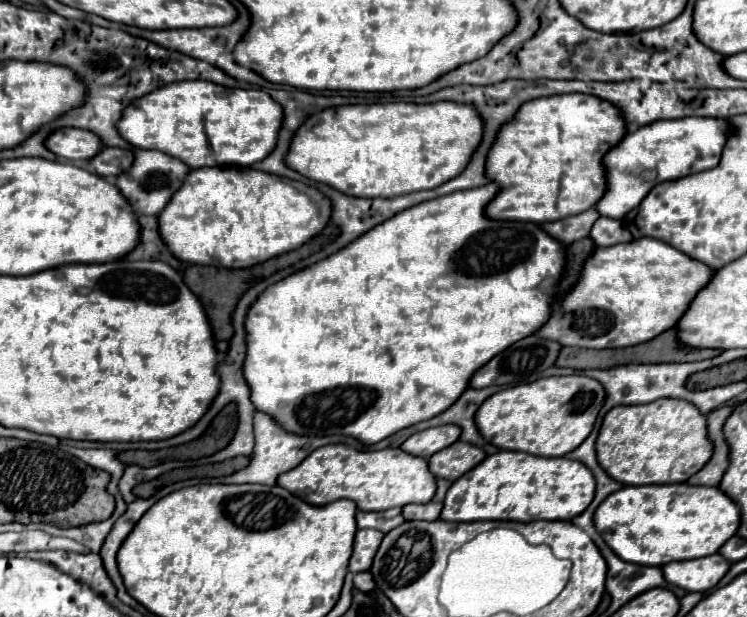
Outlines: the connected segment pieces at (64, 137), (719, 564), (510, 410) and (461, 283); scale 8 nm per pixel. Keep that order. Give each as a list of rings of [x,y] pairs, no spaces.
[[[61,127],[45,139],[45,147],[59,157],[67,157],[73,161],[87,161],[101,149],[101,143],[99,137],[91,131]]]
[[[715,553],[703,559],[667,563],[661,569],[671,585],[677,585],[689,593],[691,591],[705,593],[713,589],[721,581],[721,577],[729,571],[729,561]]]
[[[545,377],[491,395],[475,413],[475,425],[487,443],[501,450],[563,457],[589,437],[603,401],[603,385],[591,377]]]
[[[487,183],[483,187],[477,187],[477,189],[467,189],[467,191],[459,191],[459,193],[451,193],[447,197],[437,197],[433,201],[425,201],[425,203],[419,203],[415,207],[409,207],[397,215],[393,215],[391,219],[379,223],[379,227],[373,227],[371,231],[367,231],[363,237],[351,241],[347,247],[339,249],[337,253],[329,255],[327,259],[321,259],[317,263],[313,263],[311,267],[305,267],[301,271],[295,271],[291,275],[287,275],[285,279],[277,281],[275,285],[269,285],[253,303],[251,307],[247,309],[247,315],[245,315],[245,363],[243,363],[243,375],[245,375],[245,381],[251,389],[251,403],[255,403],[255,411],[261,411],[261,413],[267,413],[271,419],[275,419],[285,431],[293,433],[293,435],[309,435],[309,437],[323,437],[323,435],[349,435],[365,445],[373,445],[373,443],[379,443],[383,441],[385,437],[405,429],[405,427],[411,427],[419,421],[427,421],[435,415],[439,415],[443,409],[447,409],[451,403],[455,403],[455,399],[467,389],[467,379],[471,379],[471,375],[483,365],[487,363],[487,359],[495,357],[499,351],[507,349],[511,343],[527,337],[527,335],[533,335],[535,333],[535,327],[539,327],[539,323],[543,323],[543,319],[547,319],[547,313],[549,313],[549,303],[555,295],[555,287],[557,287],[557,281],[561,277],[561,271],[563,271],[563,265],[565,265],[565,249],[561,247],[561,243],[557,243],[553,237],[549,237],[539,225],[533,225],[533,223],[521,223],[521,221],[491,221],[485,217],[485,205],[495,197],[495,193],[499,191],[499,187],[495,183]]]

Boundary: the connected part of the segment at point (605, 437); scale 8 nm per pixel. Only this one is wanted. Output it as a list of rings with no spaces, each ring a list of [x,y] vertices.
[[[657,399],[643,405],[621,405],[613,407],[601,425],[597,443],[599,465],[623,485],[650,485],[685,483],[711,459],[713,445],[707,439],[707,419],[701,411],[685,399]]]

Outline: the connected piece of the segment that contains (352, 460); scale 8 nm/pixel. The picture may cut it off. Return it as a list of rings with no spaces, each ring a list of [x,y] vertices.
[[[325,445],[315,449],[299,467],[285,471],[279,475],[277,485],[287,489],[291,495],[307,499],[311,505],[329,505],[337,499],[351,499],[361,511],[385,511],[391,507],[403,507],[409,503],[427,503],[435,495],[435,477],[427,469],[425,459],[415,459],[415,455],[407,455],[403,449],[381,449],[381,451],[357,451],[347,445]]]

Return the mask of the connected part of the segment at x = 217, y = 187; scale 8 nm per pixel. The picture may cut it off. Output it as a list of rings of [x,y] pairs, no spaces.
[[[203,167],[189,171],[181,189],[173,193],[173,199],[159,213],[159,235],[173,257],[183,263],[243,269],[297,249],[323,231],[329,213],[331,203],[327,203],[327,197],[301,181],[283,179],[247,167]]]

